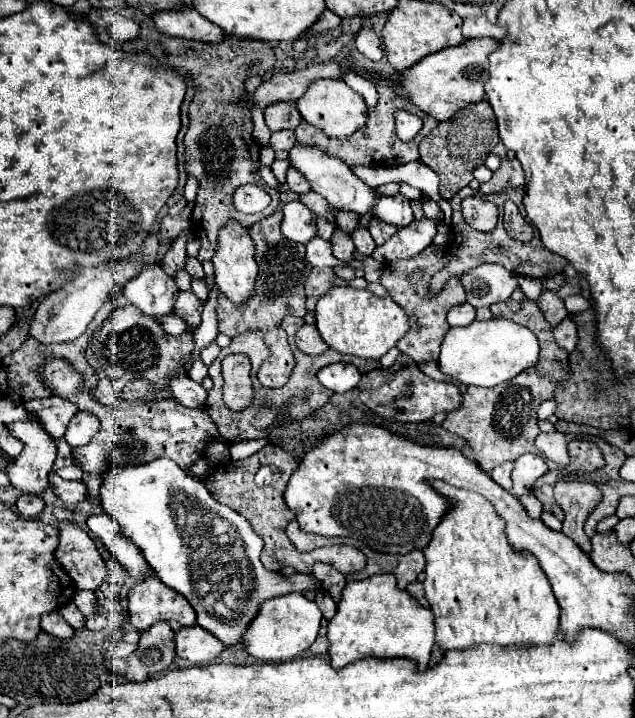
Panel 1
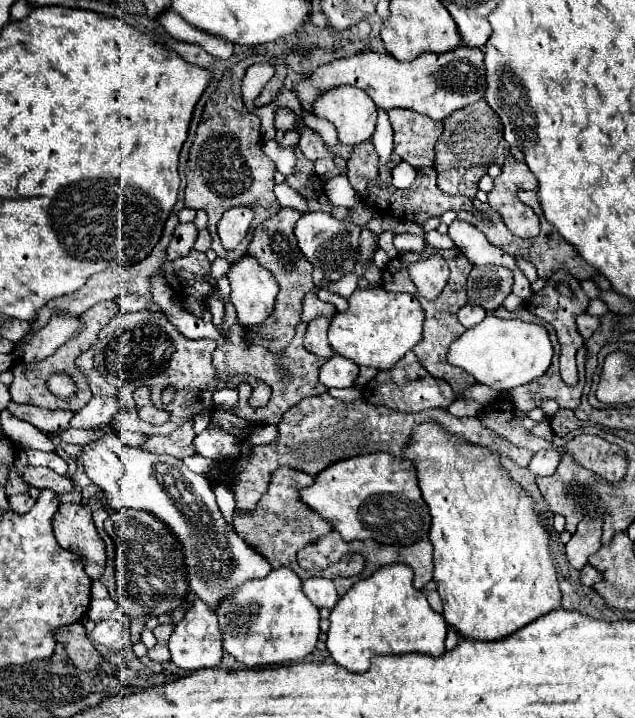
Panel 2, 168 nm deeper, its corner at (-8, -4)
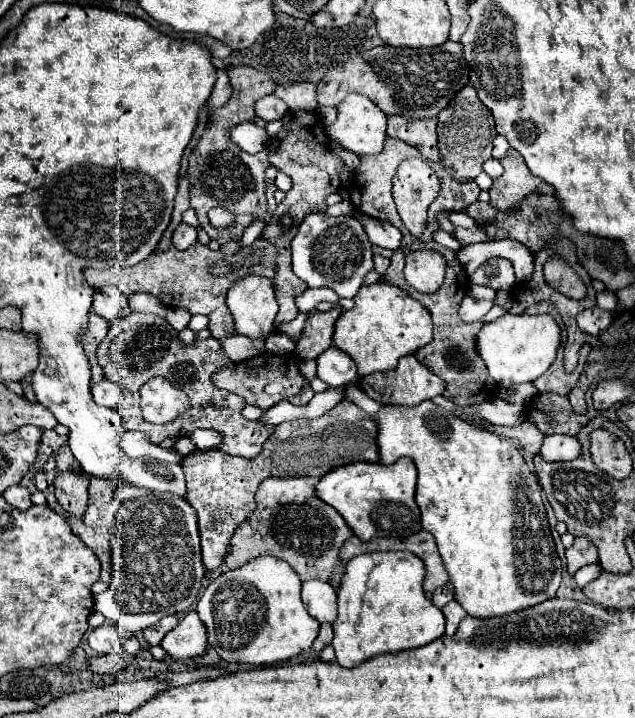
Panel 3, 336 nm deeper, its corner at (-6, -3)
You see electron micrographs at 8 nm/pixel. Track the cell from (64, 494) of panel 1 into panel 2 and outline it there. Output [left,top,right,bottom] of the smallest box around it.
[22,466,72,494]

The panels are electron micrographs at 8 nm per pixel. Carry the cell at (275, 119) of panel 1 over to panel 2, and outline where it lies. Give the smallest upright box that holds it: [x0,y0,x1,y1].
[274,108,296,130]

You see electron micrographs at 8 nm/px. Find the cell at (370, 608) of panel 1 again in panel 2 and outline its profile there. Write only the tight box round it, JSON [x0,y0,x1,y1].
[328,564,446,672]

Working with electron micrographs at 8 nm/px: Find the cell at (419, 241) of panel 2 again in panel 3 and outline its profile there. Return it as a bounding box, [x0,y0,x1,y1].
[358,213,402,251]

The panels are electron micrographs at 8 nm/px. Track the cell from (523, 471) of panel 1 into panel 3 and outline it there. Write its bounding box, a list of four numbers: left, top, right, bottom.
[540,435,580,461]

